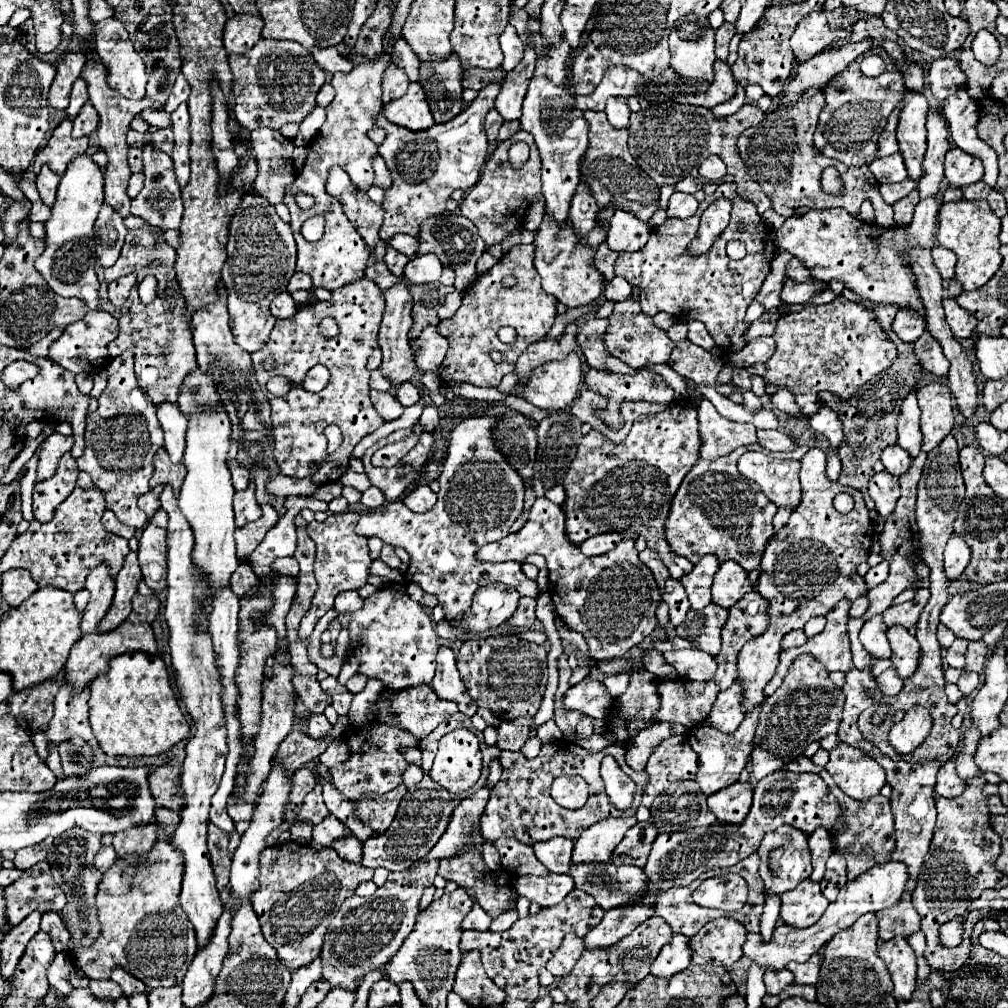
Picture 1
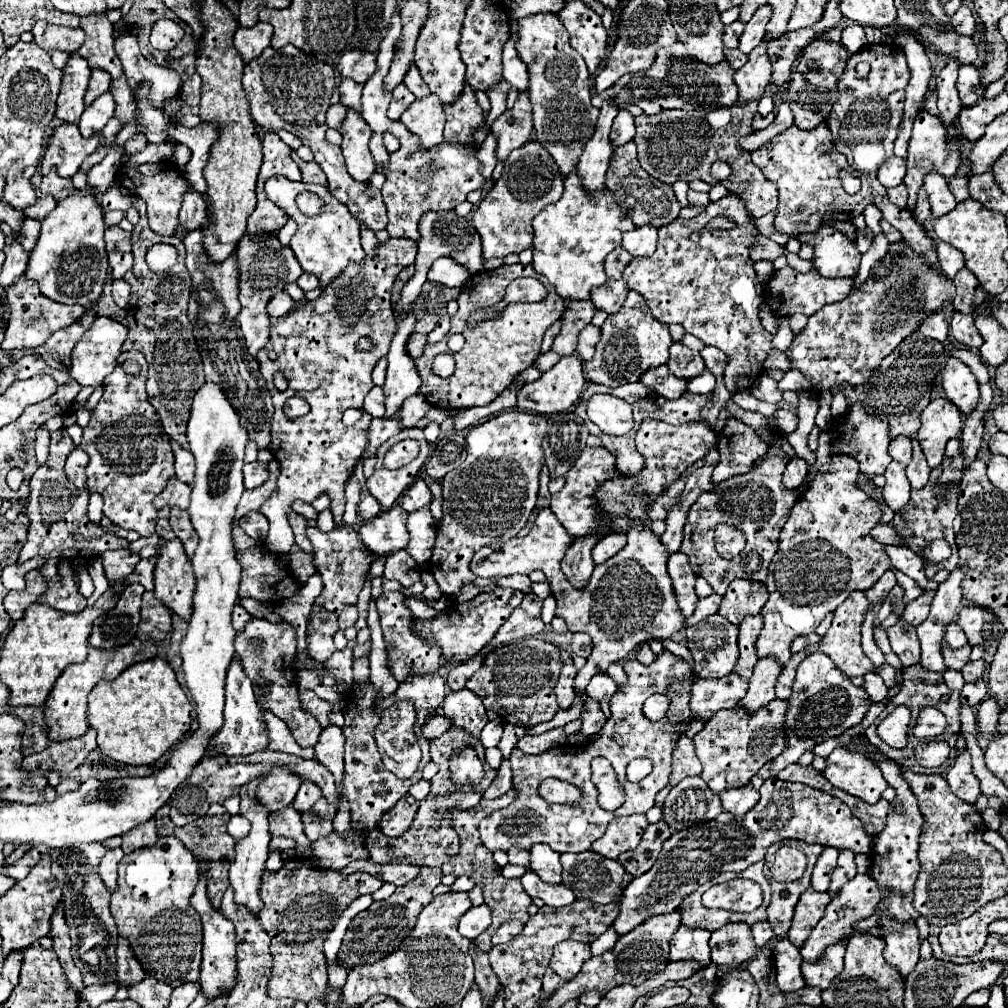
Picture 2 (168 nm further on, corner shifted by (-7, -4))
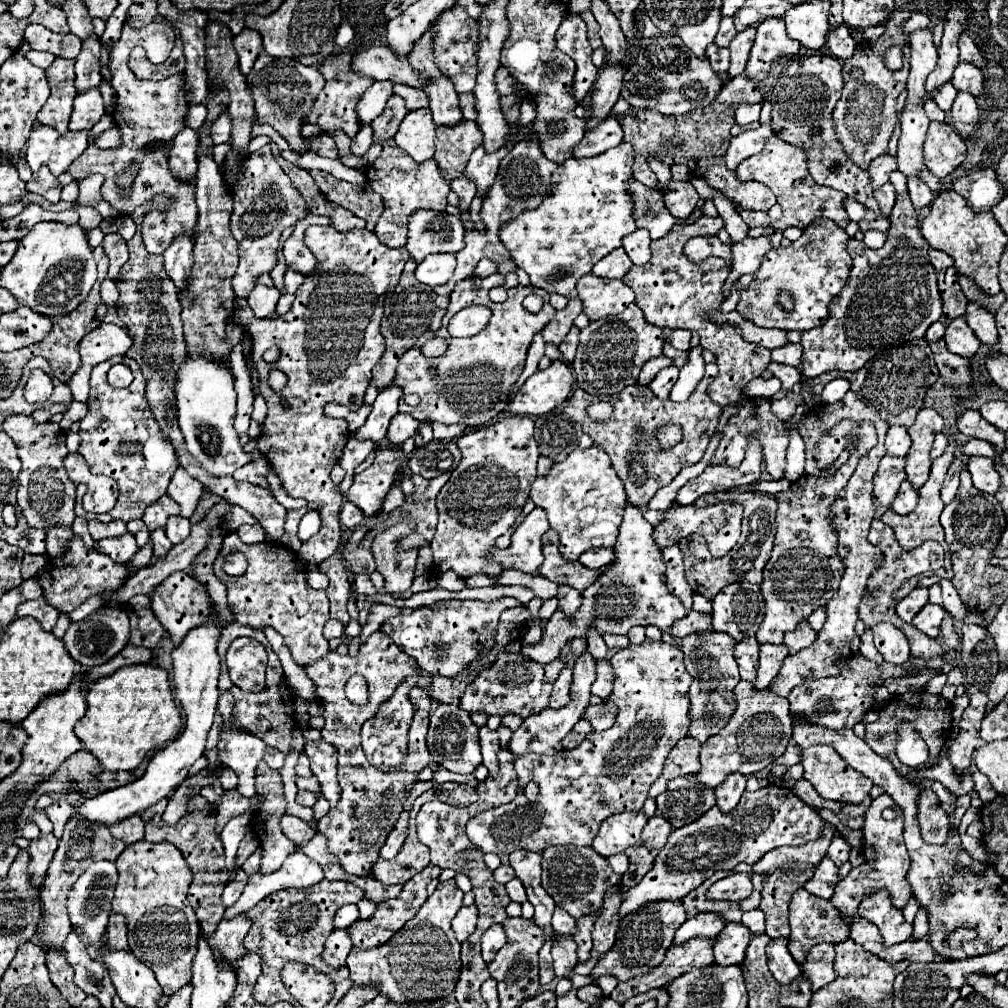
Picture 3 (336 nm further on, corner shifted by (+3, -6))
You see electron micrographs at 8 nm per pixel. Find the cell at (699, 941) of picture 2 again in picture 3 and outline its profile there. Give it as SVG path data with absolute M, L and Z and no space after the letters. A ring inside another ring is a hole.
M702 912L702 914L690 916L678 928L676 938L674 938L674 946L684 944L686 940L696 938L696 936L718 936L724 926L726 926L726 920L716 912Z

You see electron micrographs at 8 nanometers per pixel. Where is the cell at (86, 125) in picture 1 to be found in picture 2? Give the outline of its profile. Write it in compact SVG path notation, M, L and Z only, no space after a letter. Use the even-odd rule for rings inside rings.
M102 94L100 98L96 98L86 110L84 114L80 116L80 122L78 122L78 128L80 128L80 134L84 138L90 138L92 134L98 134L106 124L108 120L112 118L114 114L114 102L112 102L112 94Z

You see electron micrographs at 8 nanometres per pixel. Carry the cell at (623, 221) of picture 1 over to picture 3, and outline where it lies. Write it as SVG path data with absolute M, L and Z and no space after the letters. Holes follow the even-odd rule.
M636 230L622 240L626 254L630 256L632 264L644 266L650 260L650 236L646 230Z

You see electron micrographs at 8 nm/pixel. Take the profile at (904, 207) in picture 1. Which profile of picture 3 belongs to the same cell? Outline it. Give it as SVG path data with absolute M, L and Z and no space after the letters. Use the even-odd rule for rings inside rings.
M908 176L908 190L910 190L910 198L912 198L912 204L916 210L930 206L934 200L932 190L918 176Z

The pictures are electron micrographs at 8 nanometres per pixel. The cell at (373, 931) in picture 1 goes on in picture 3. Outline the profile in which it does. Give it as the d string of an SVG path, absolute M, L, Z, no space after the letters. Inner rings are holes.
M430 864L426 870L422 870L422 872L416 874L412 880L406 882L406 886L404 886L404 890L400 892L398 898L386 900L386 902L378 904L374 918L370 918L370 920L356 920L356 922L350 926L350 938L352 938L354 946L358 946L358 948L362 948L362 950L368 950L368 948L376 948L376 946L386 944L410 918L416 916L418 908L420 908L420 906L426 902L426 898L428 898L428 894L426 894L428 882L434 880L434 878L438 878L440 872L442 872L442 870L440 870L438 866Z

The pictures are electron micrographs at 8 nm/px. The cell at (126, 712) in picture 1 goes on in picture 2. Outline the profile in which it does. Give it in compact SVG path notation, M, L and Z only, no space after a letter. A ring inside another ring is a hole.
M146 660L128 666L114 680L100 680L88 696L88 724L98 732L98 748L104 756L122 764L152 764L190 732L190 710L172 666L162 660Z

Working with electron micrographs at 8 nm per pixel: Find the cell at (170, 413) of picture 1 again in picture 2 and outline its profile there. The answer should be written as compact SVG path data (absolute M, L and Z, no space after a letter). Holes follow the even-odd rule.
M170 438L170 444L172 444L174 458L176 458L176 478L186 482L186 484L192 484L192 478L194 478L194 458L192 458L192 454L172 438Z

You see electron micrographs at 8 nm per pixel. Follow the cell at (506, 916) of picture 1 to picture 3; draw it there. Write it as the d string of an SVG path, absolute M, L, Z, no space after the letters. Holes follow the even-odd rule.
M496 924L484 932L484 936L482 936L482 958L484 958L484 962L490 964L494 960L496 952L502 948L504 940L506 940L506 934L504 934L504 928L500 924Z

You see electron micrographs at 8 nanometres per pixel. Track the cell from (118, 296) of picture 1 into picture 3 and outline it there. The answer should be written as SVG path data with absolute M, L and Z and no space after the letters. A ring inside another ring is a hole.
M104 278L102 280L102 286L100 286L100 294L102 294L104 304L116 306L116 302L118 302L118 288L116 288L116 282L114 280Z

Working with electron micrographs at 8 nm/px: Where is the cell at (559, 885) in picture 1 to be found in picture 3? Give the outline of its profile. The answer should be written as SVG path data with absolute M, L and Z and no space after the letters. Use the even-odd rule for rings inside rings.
M514 878L514 880L510 880L506 884L506 892L508 892L508 896L510 896L512 902L518 902L518 904L524 904L526 902L526 892L524 892L522 882L518 878Z

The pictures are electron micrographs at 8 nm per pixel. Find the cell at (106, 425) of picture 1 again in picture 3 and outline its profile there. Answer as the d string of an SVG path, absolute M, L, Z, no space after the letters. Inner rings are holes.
M116 356L98 364L92 370L90 386L92 386L90 398L88 398L90 410L86 418L80 420L82 444L78 448L78 454L84 456L92 474L106 474L118 482L120 498L114 510L106 514L90 514L82 508L86 485L79 485L76 488L76 516L82 516L86 520L94 516L100 522L110 522L114 518L122 518L124 522L130 522L134 518L140 518L146 506L150 506L152 502L156 502L160 496L166 494L170 478L174 476L180 462L172 442L160 430L158 422L154 420L154 414L150 412L150 406L146 400L146 378L142 376L134 360L130 360L128 356ZM114 364L124 364L132 370L134 382L128 388L112 388L108 384L106 374Z

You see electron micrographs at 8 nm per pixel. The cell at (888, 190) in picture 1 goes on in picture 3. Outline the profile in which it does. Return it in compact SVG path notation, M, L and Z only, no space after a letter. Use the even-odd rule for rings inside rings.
M886 182L880 190L874 192L874 198L878 200L878 206L880 206L880 212L882 216L890 216L892 212L892 206L896 202L896 192L894 192L894 186L890 182Z

